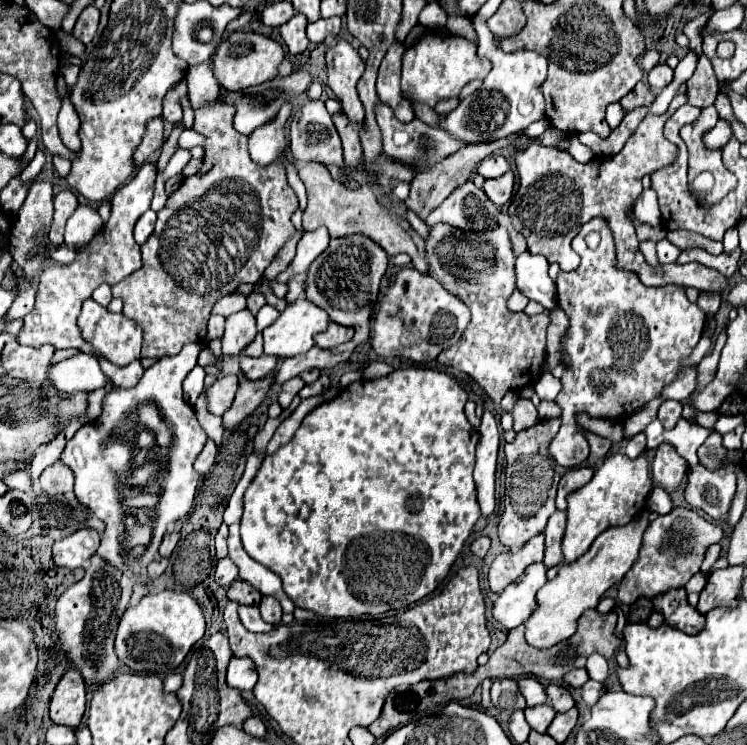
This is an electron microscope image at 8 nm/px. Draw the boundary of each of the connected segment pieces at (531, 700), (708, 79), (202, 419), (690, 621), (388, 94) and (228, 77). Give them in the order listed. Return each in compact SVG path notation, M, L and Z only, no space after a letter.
M523 677L523 679L517 681L517 685L519 685L521 695L525 697L527 707L535 707L535 705L541 705L541 703L547 701L545 687L543 687L537 679L533 679L533 677Z
M701 55L695 73L687 81L687 103L697 105L697 107L707 107L715 103L717 97L717 77L713 73L711 61Z
M201 395L197 399L197 403L195 403L195 415L197 415L201 427L205 429L205 433L209 437L213 437L217 441L217 445L219 445L224 433L223 421L221 421L221 417L215 417L215 415L211 415L207 411L207 407L205 407L205 395Z
M683 587L669 589L669 593L659 593L652 602L655 611L663 613L665 623L675 629L681 629L683 633L697 633L705 623L705 617L687 603L687 593Z
M393 43L383 57L383 63L379 67L377 77L377 95L381 101L385 101L393 111L399 111L399 121L409 123L413 121L413 111L409 101L401 97L399 79L401 79L401 55L405 53L405 45Z
M235 31L227 37L223 37L221 45L213 53L213 75L221 89L225 91L243 91L249 87L257 87L265 81L275 79L277 67L283 61L285 53L283 47L259 33L253 31Z

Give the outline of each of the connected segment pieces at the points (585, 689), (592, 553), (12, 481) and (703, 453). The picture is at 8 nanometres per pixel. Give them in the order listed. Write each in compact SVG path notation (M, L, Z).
M590 679L581 687L582 699L586 704L592 706L597 702L597 696L600 696L604 691L603 683Z
M647 511L641 513L635 521L623 527L609 527L609 531L601 533L593 541L593 545L583 553L577 561L569 565L561 565L559 573L553 581L547 581L539 591L537 591L537 609L533 615L523 621L525 625L525 639L529 645L537 649L551 649L553 645L573 637L577 631L577 621L583 615L583 611L597 607L601 595L615 583L623 579L623 575L631 569L631 565L637 559L639 547L641 547L641 537L643 531L647 529Z
M17 471L13 474L8 474L2 478L2 481L6 484L7 491L18 489L27 493L31 497L35 497L37 495L31 487L27 471Z
M711 433L707 437L707 441L699 447L697 455L699 455L699 463L707 469L717 469L717 467L723 467L723 459L725 457L727 449L721 445L721 435L719 433Z

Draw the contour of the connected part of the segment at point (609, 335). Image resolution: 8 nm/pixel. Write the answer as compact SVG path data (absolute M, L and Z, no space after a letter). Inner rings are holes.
M591 219L589 223L585 223L581 231L575 235L571 246L577 255L581 255L581 263L575 271L569 273L559 271L555 279L557 305L569 317L569 329L561 341L561 355L559 355L559 363L567 367L561 377L563 391L555 399L557 405L561 407L563 425L557 437L549 445L549 453L565 469L573 469L589 457L589 445L585 435L581 433L581 427L575 421L575 413L587 411L591 417L601 417L601 419L625 419L637 413L651 399L659 397L661 389L677 377L677 373L681 371L679 361L691 355L693 347L699 343L705 323L705 313L701 313L697 303L691 303L687 299L683 287L677 285L647 287L639 281L635 273L619 271L615 267L613 237L603 219ZM591 233L599 235L595 247L589 245L587 239Z

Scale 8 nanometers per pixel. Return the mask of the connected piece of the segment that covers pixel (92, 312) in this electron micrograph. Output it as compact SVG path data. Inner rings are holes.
M87 299L83 305L83 311L79 315L77 327L81 329L81 337L93 347L93 351L115 363L115 365L129 365L131 361L140 360L141 346L143 341L143 331L133 319L125 317L123 313L111 313L93 299Z

